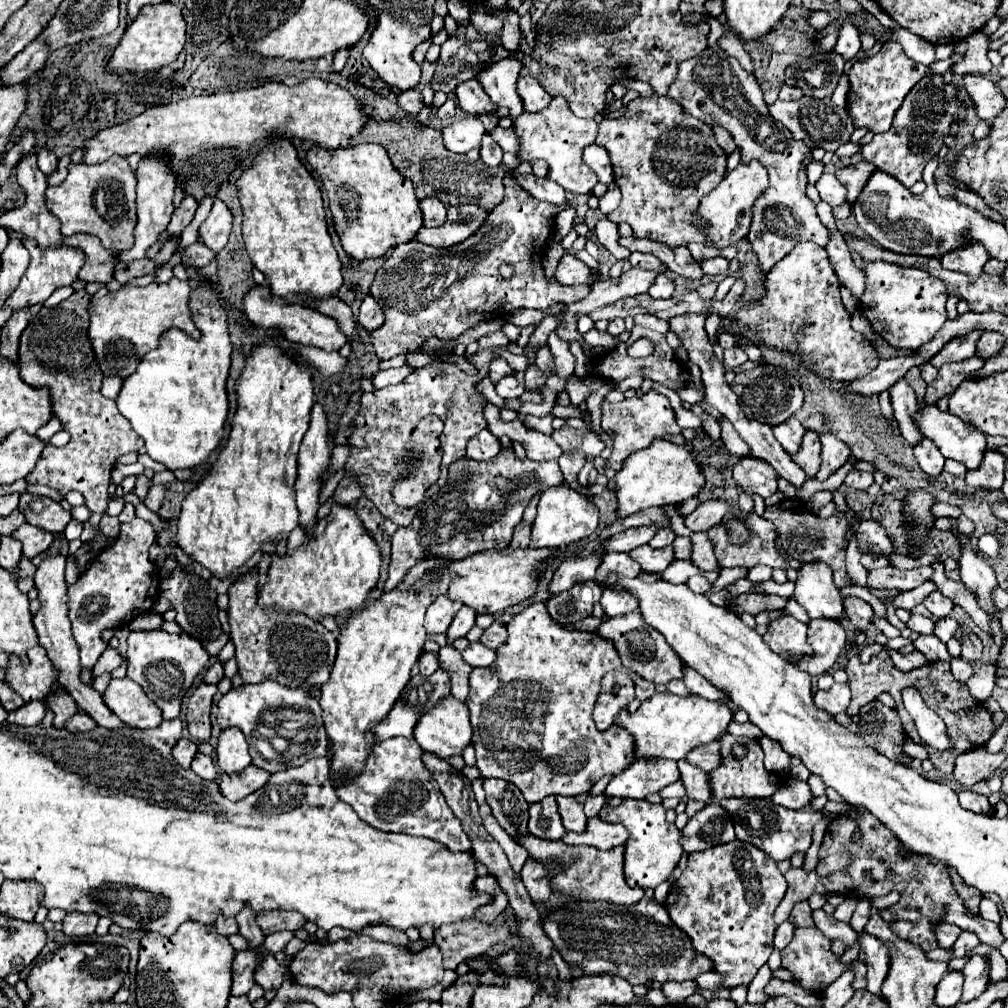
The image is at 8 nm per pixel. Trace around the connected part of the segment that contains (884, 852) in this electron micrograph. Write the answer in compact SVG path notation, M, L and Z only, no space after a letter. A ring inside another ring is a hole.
M853 808L845 814L841 814L839 818L835 818L829 826L827 826L827 834L823 840L823 846L819 850L819 858L825 858L833 852L845 852L851 850L855 860L853 864L845 870L845 872L837 872L831 874L827 878L819 878L815 872L805 872L803 868L791 868L785 878L787 878L787 894L781 900L781 904L777 906L773 920L777 924L785 922L793 910L793 906L797 902L807 900L811 894L819 892L819 894L843 894L849 898L859 898L859 896L885 896L893 890L897 890L901 894L901 902L889 906L887 910L901 918L901 920L919 920L921 916L933 916L933 918L941 918L945 922L957 924L963 930L971 930L979 936L979 940L987 946L999 948L1005 942L1005 936L1001 934L999 924L983 920L981 916L969 914L967 908L963 906L961 898L955 894L949 874L947 874L947 866L931 860L929 856L919 856L919 854L911 854L911 856L901 856L899 854L899 846L897 846L897 838L893 836L893 832L889 832L889 828L885 828L875 816L869 816L869 812ZM855 830L863 832L863 840L853 842L849 834L853 834ZM837 834L845 834L841 840L837 840Z

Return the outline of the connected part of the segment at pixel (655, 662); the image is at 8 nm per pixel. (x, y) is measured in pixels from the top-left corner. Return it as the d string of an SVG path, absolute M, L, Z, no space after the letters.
M631 612L625 616L615 616L615 618L603 620L595 632L597 632L597 636L611 640L621 656L621 662L629 670L643 676L645 680L651 680L653 684L667 684L673 678L683 678L681 658L677 656L677 652L665 642L665 638L657 630L649 628L649 624L641 618L639 612Z

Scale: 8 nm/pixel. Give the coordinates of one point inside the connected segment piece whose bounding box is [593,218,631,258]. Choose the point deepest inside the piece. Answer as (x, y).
(606, 232)

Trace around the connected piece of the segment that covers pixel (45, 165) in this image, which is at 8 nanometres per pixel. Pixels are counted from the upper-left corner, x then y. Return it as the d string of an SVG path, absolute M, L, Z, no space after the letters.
M41 146L39 152L37 152L37 158L39 158L37 164L39 164L39 168L45 172L45 176L49 176L49 174L57 168L57 156L55 156L53 150Z

